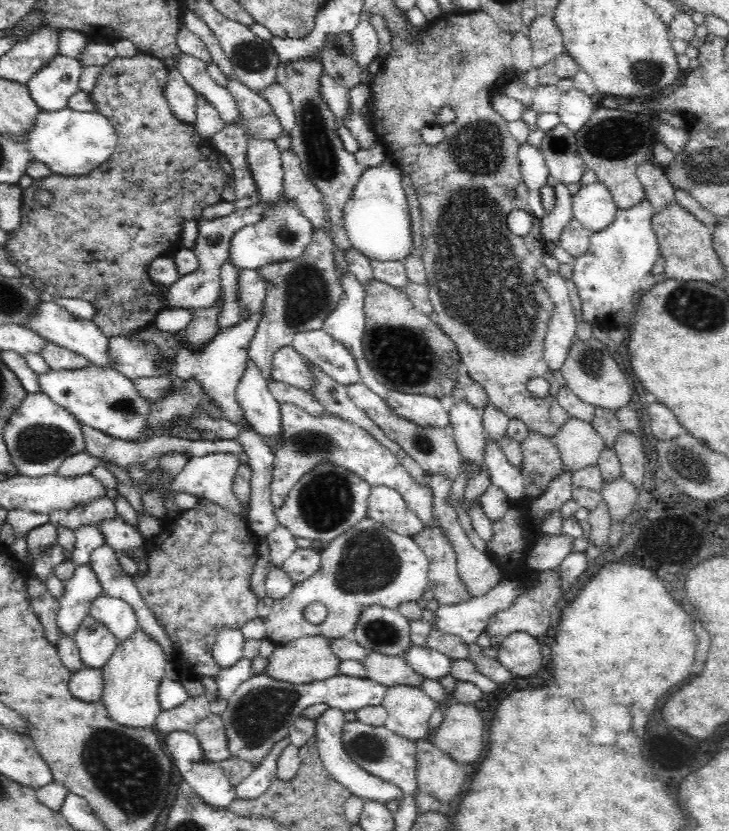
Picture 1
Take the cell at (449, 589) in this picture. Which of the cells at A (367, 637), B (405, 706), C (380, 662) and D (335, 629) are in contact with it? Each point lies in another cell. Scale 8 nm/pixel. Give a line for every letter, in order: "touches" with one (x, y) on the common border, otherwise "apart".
A: apart
B: apart
C: apart
D: touches (426, 559)

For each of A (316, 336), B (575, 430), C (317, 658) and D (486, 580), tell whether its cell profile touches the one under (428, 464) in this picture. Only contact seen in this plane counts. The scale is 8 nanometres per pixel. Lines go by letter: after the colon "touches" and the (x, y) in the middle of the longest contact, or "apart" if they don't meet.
A: touches (354, 383)
B: apart
C: apart
D: touches (441, 475)

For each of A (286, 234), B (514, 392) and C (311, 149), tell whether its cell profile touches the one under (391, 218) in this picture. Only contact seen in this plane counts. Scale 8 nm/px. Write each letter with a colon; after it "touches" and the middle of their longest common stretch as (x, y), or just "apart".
A: apart
B: touches (396, 165)
C: touches (343, 209)

